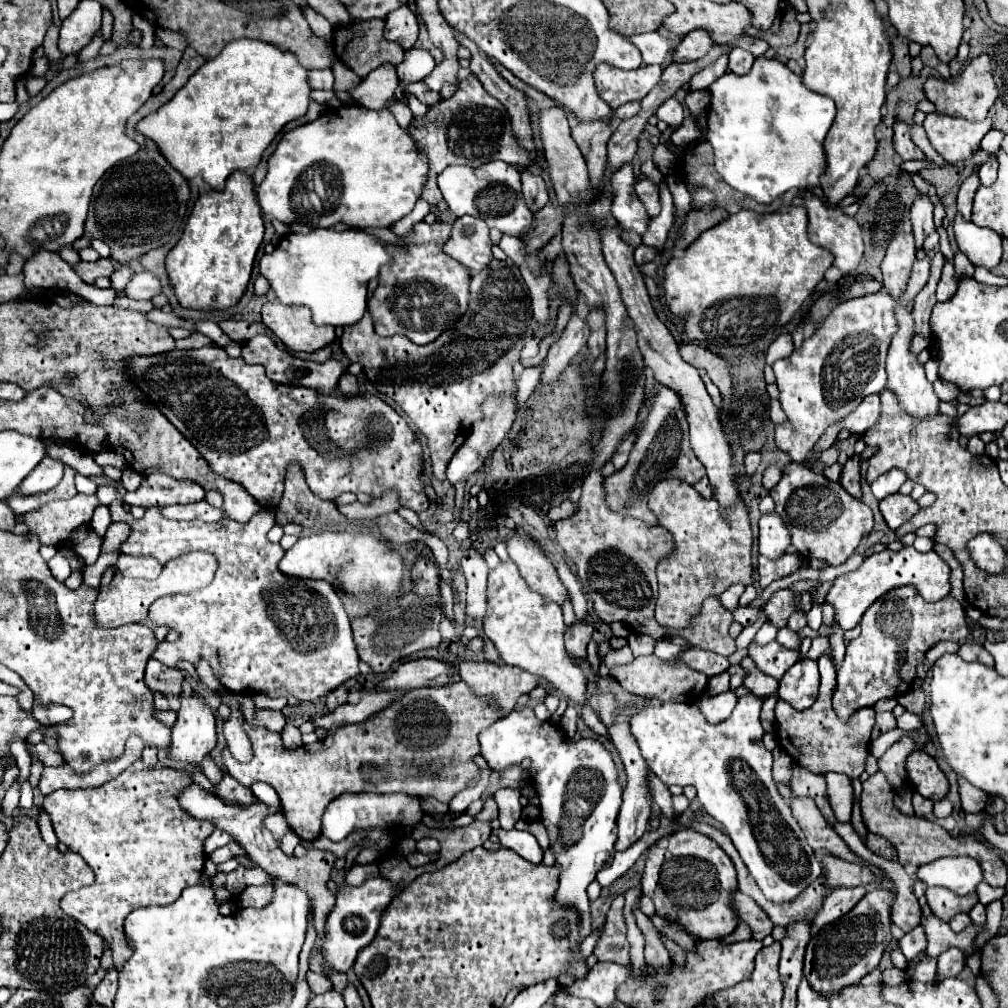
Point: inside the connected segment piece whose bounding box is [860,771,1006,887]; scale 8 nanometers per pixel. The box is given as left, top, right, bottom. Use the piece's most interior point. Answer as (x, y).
(917, 841)

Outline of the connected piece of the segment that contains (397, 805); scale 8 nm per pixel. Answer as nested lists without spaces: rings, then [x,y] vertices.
[[[346,793],[334,799],[324,815],[322,815],[322,835],[330,841],[342,841],[346,839],[354,829],[368,829],[368,827],[410,827],[418,821],[422,821],[424,813],[420,807],[418,797],[408,797],[402,793],[390,793],[390,795],[376,795],[376,793]]]

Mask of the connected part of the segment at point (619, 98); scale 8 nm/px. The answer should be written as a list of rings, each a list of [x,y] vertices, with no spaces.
[[[602,65],[594,73],[594,81],[600,97],[616,111],[628,101],[644,99],[652,91],[652,87],[658,85],[660,75],[662,67],[658,65],[644,65],[630,71]]]

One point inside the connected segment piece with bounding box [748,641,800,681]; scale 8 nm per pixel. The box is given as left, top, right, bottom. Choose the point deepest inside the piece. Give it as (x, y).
(773, 659)

